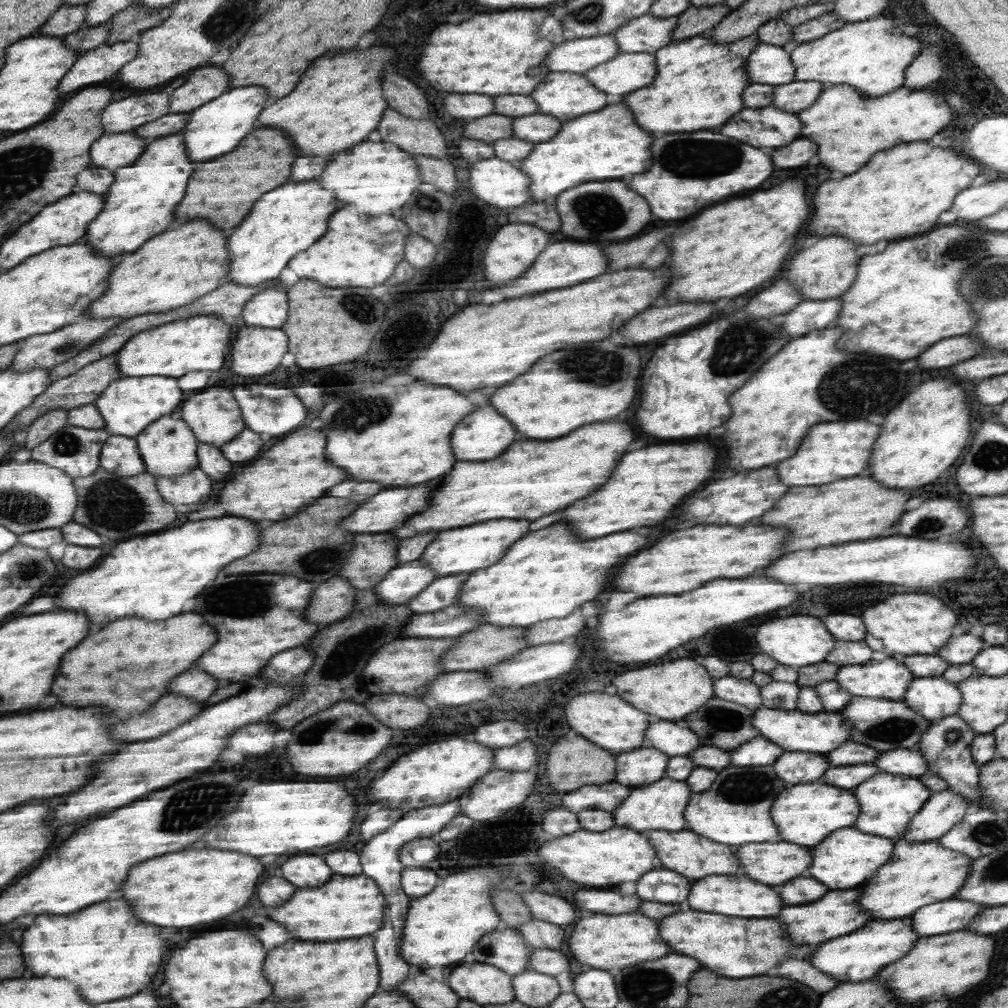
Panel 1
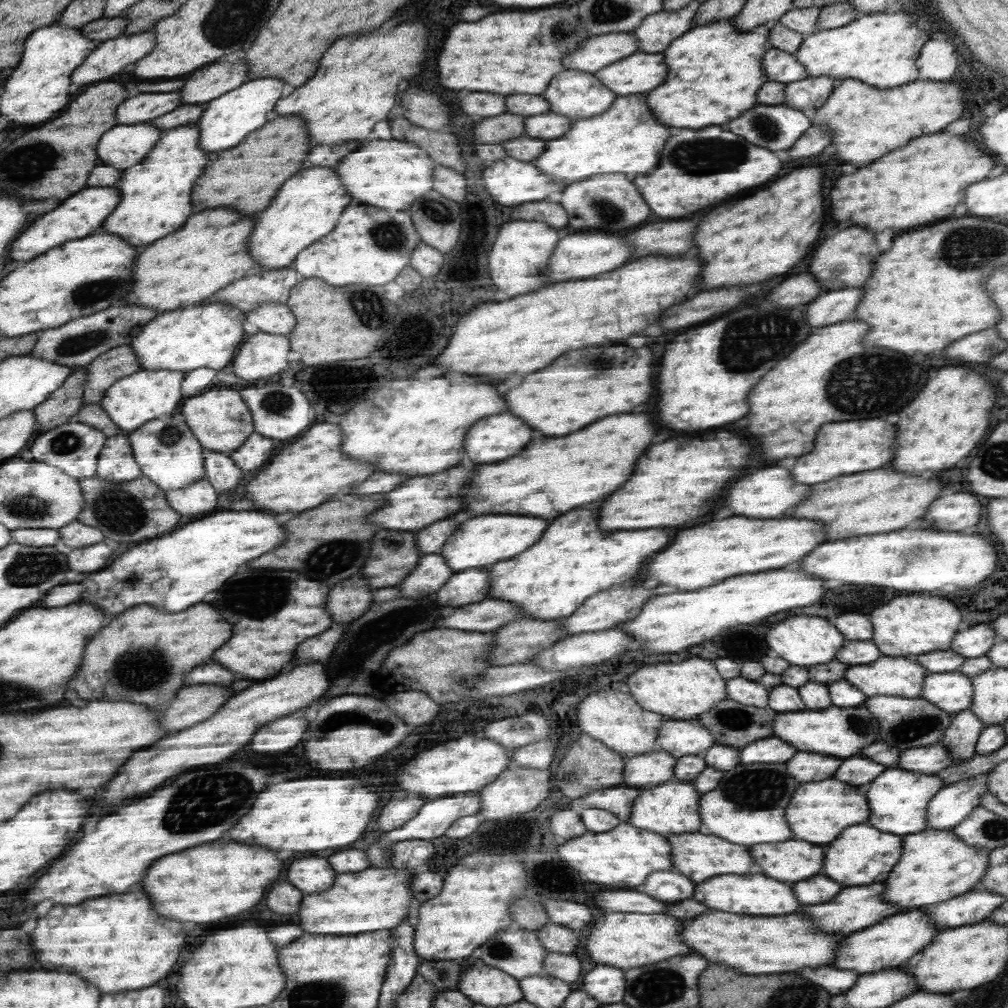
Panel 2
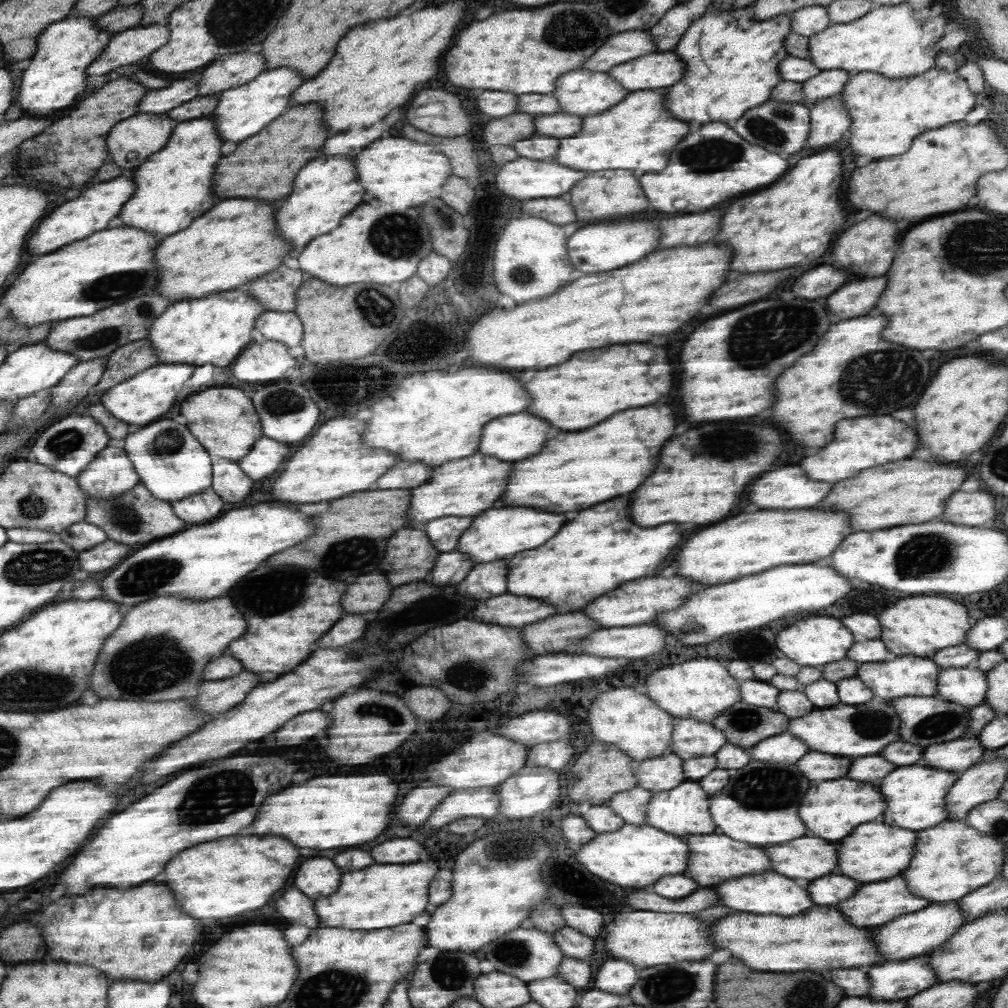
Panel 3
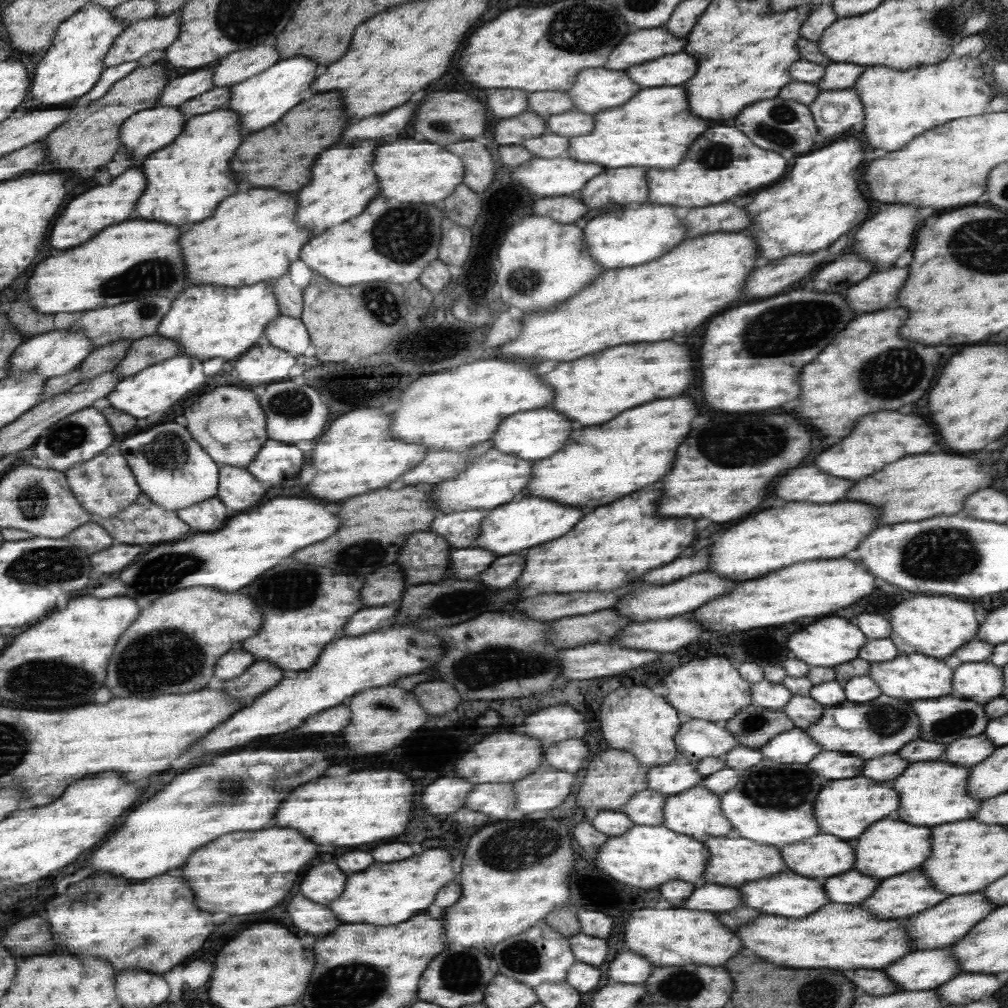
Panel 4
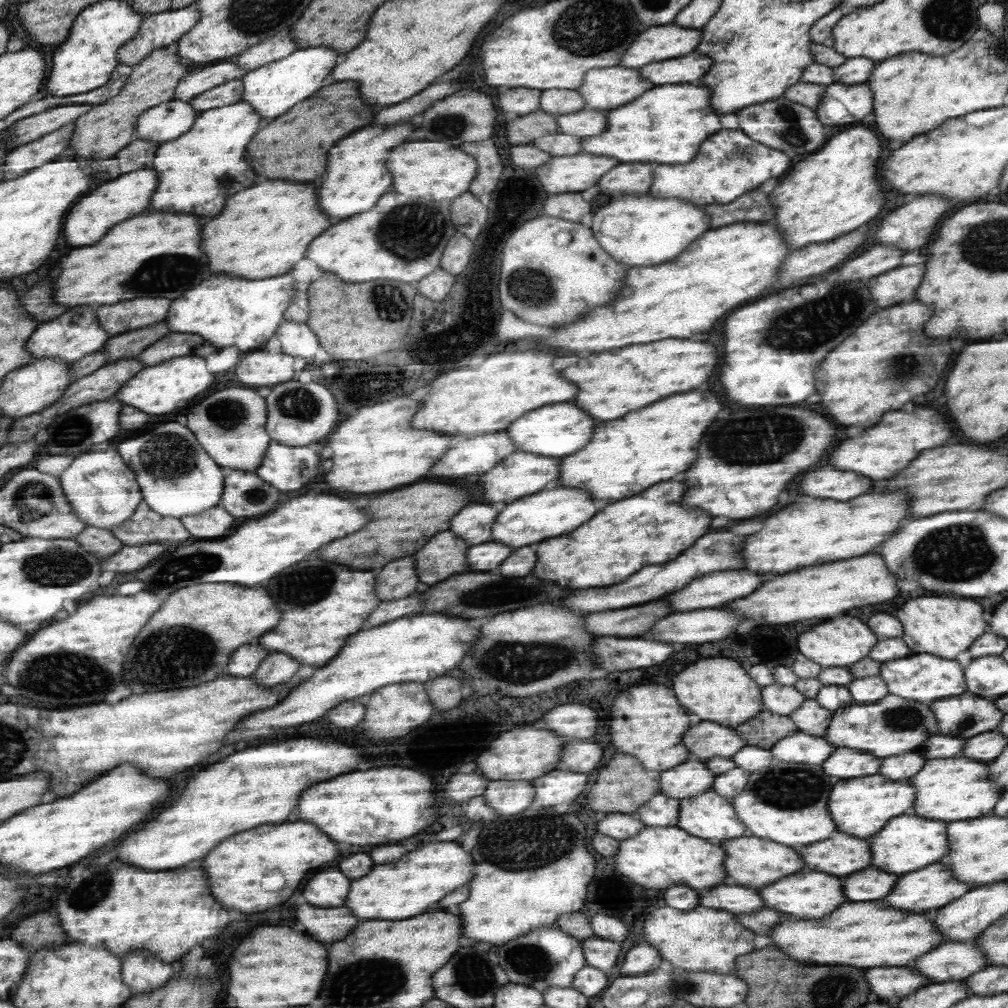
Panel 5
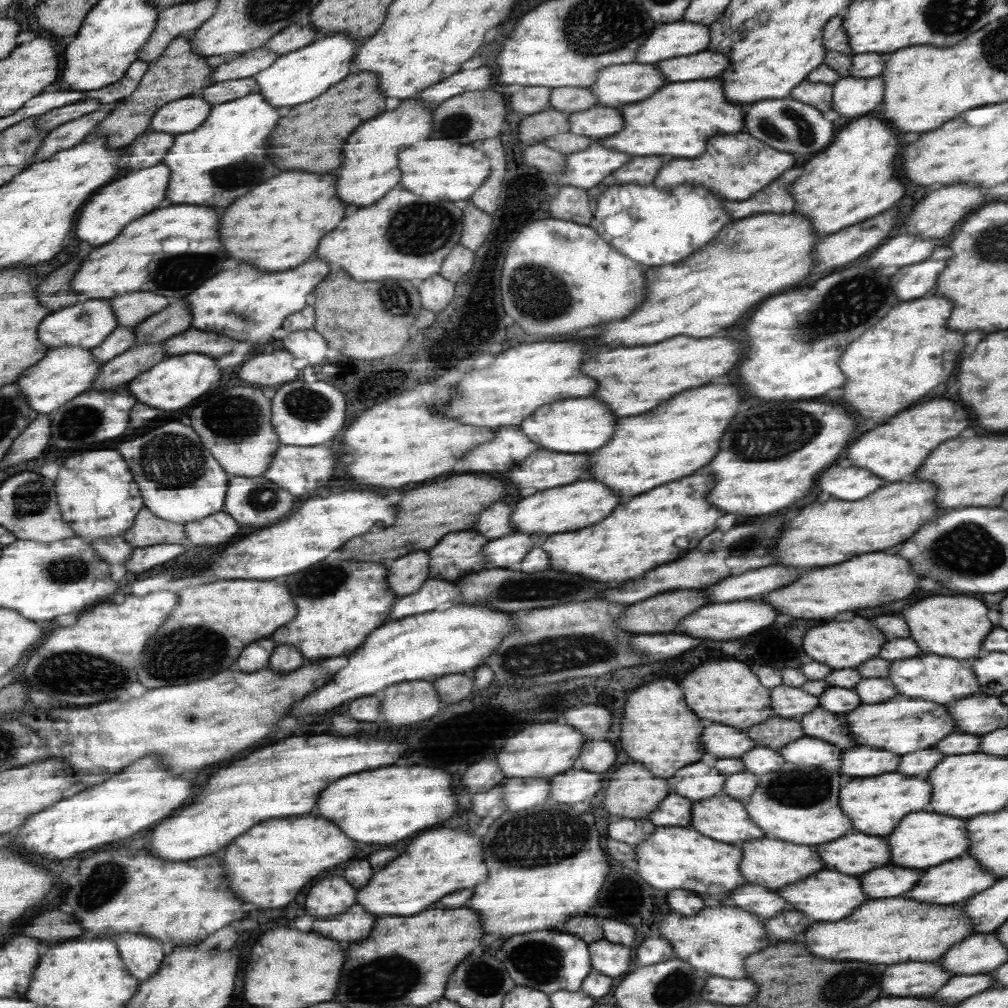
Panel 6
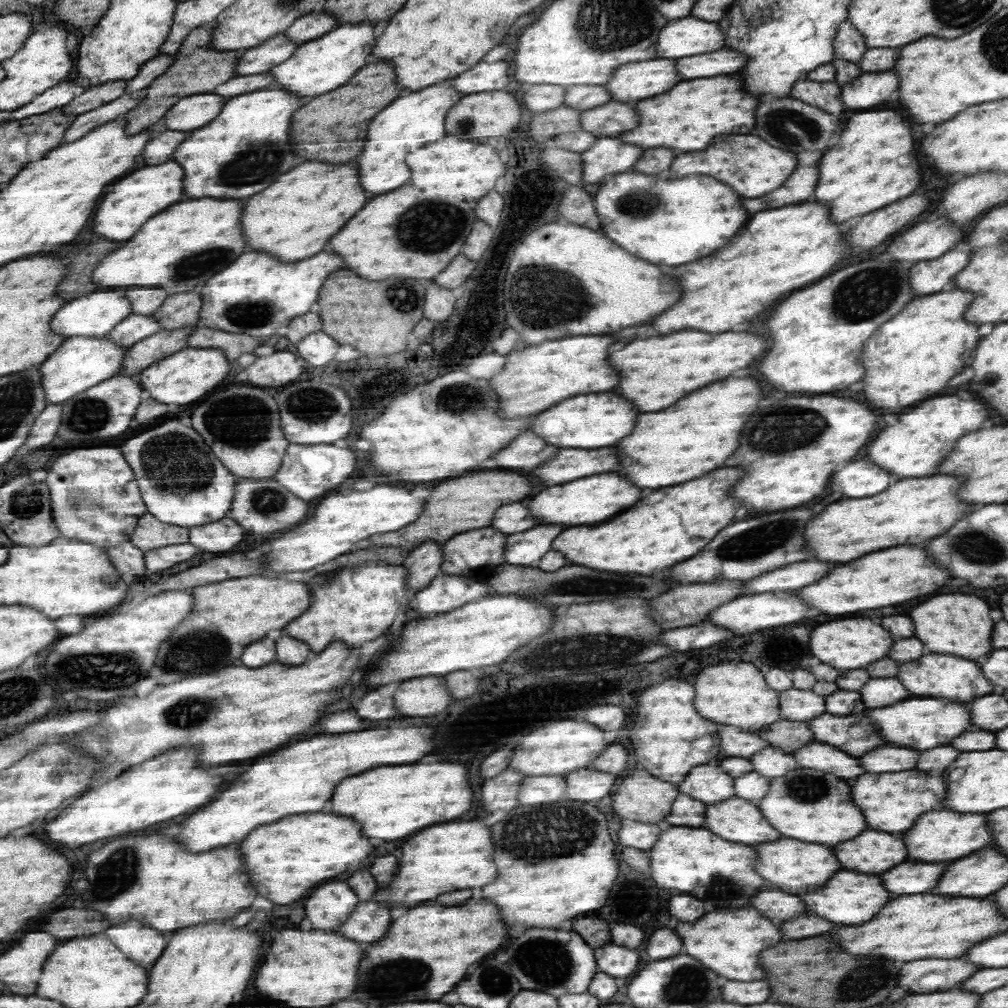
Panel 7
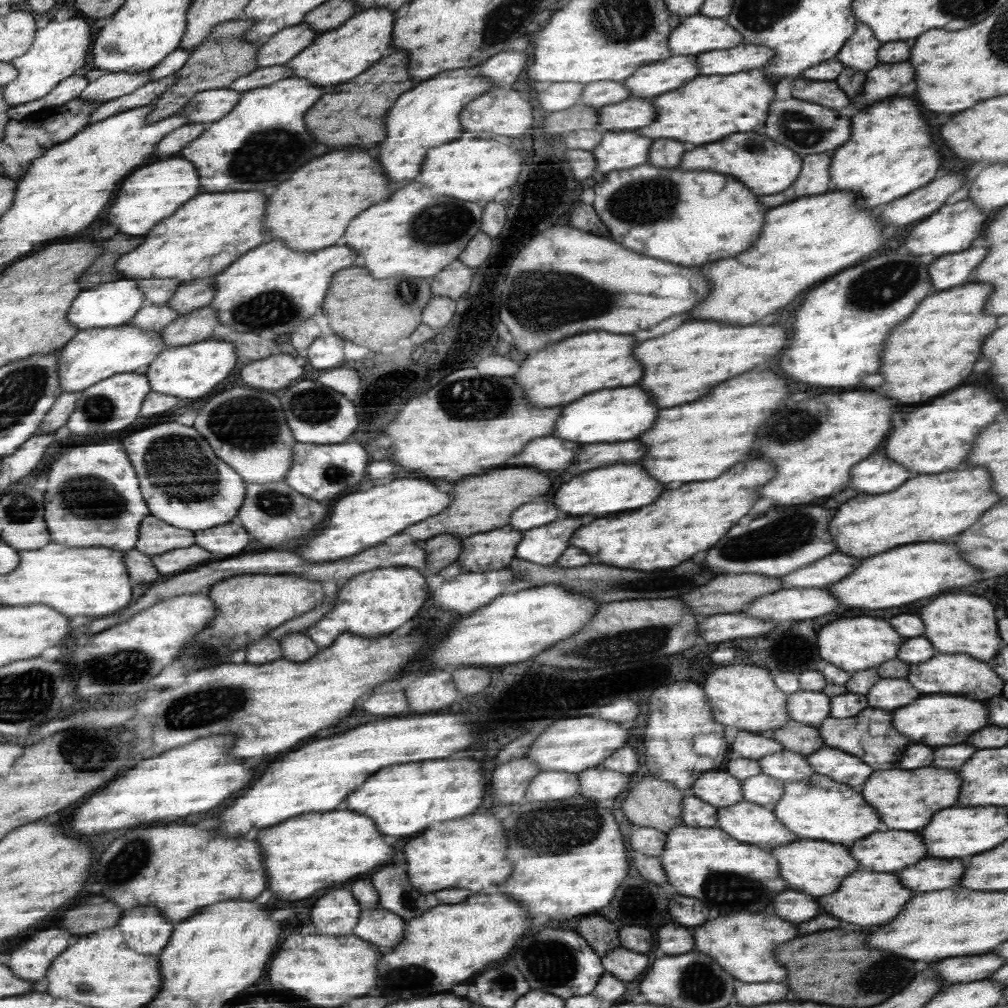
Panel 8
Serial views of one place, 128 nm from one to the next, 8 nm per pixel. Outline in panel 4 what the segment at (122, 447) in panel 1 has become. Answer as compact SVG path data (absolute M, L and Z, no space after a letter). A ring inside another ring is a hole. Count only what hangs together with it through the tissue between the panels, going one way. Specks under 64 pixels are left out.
M116 446L106 448L102 456L94 456L94 460L76 464L66 471L66 478L69 481L70 489L73 490L74 497L92 516L96 514L99 518L113 518L118 512L134 504L141 496L140 486L133 475L132 466Z

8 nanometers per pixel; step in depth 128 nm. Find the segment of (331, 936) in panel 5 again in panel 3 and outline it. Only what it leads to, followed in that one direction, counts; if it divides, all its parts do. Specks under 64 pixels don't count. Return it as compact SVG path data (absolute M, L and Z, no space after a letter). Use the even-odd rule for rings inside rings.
M296 888L286 890L276 900L276 910L292 924L302 924L308 928L320 928L320 920L318 920L318 914L314 910L314 902L310 898L306 898Z

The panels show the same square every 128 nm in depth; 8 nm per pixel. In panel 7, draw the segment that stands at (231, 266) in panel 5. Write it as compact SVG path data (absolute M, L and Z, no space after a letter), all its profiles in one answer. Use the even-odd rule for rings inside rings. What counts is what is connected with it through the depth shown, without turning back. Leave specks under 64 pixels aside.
M304 162L294 172L288 172L274 184L274 188L266 188L260 196L252 196L246 202L246 232L250 232L250 248L260 252L274 252L282 256L282 260L298 262L322 252L328 240L368 202L368 192L360 186L358 168L346 164L328 164L328 162Z

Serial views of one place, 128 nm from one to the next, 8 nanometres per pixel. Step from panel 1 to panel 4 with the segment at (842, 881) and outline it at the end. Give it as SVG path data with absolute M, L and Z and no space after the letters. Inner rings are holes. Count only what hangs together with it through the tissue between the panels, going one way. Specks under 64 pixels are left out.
M880 820L866 832L866 836L860 836L854 844L858 848L858 872L872 876L872 878L890 878L896 874L904 874L925 864L930 856L930 848L933 846L931 827L914 826L906 824L902 820Z

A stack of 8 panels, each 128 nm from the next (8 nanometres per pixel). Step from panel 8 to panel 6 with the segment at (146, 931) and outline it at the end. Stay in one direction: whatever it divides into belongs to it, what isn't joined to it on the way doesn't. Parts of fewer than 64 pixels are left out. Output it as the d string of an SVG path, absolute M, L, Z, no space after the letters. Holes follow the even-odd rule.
M120 934L116 936L118 948L122 948L122 956L126 956L126 968L138 976L138 980L146 980L162 968L167 947L160 942L144 936L144 934Z

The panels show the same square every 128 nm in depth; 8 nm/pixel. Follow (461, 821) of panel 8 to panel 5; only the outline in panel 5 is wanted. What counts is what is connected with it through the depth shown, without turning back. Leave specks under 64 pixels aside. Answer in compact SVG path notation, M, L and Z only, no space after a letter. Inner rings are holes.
M426 842L420 850L408 852L398 862L374 866L372 872L360 880L354 880L354 892L350 892L348 908L354 908L362 918L378 920L404 920L426 912L426 906L436 904L448 892L466 886L474 878L472 856L456 842Z

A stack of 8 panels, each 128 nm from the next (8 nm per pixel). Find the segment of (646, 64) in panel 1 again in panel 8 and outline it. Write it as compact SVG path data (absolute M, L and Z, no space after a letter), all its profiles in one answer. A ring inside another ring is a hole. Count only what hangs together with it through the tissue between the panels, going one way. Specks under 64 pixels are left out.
M740 44L730 50L714 50L698 56L702 60L702 76L708 74L736 74L752 68L764 68L766 62L774 56L772 48L756 44Z

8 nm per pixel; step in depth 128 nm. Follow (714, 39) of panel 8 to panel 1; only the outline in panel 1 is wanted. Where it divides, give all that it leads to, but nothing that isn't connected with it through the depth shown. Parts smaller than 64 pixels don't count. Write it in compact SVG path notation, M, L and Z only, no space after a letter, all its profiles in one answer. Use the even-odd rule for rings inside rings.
M613 34L568 40L566 44L554 48L550 68L554 68L554 72L584 74L584 70L592 70L612 60L620 52L616 42Z

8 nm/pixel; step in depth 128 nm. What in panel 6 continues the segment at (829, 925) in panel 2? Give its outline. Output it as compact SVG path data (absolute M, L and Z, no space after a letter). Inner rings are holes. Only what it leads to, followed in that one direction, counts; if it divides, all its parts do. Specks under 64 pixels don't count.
M966 856L966 858L958 858L958 860L950 860L948 864L940 864L934 868L928 868L920 882L918 888L912 888L906 896L914 898L914 900L926 900L926 902L934 902L934 904L954 904L954 902L962 902L972 898L976 892L982 892L986 888L990 888L994 882L998 880L998 876L992 876L990 872L986 872L983 866L976 862L976 858Z

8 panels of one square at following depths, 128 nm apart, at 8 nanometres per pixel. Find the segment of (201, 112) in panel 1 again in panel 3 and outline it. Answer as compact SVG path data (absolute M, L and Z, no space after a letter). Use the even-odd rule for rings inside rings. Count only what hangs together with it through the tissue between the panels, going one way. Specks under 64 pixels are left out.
M292 68L266 69L252 82L236 88L229 88L219 95L219 103L211 116L223 142L242 142L272 123L278 116L283 115L290 107L292 92L302 86L304 78L300 72Z

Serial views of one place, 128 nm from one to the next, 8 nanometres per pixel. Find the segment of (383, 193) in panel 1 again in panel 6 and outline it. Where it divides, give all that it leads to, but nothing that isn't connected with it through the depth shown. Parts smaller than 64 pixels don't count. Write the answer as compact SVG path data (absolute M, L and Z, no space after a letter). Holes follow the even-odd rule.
M438 138L416 144L414 148L406 148L406 152L402 152L402 172L406 172L406 184L402 186L410 188L410 192L418 192L418 196L422 196L424 200L456 202L472 198L472 194L486 182L486 178L490 176L490 162L484 152L468 144Z

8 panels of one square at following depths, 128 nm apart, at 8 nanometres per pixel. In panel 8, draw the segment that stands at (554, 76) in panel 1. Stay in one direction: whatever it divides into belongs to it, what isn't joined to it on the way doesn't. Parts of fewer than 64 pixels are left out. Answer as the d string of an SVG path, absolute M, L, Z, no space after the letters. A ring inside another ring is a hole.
M672 56L670 60L662 60L662 64L648 64L638 76L632 76L624 84L630 84L638 98L660 96L672 88L682 88L698 76L696 58L698 56Z

